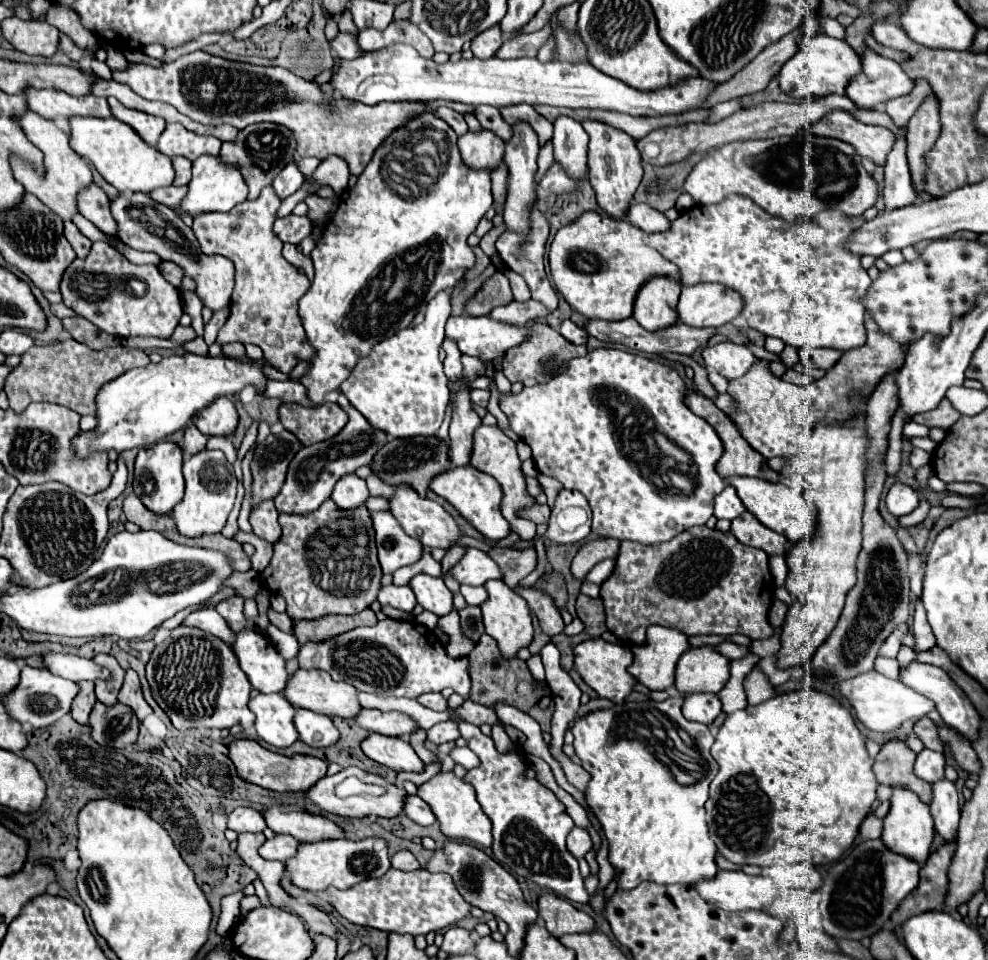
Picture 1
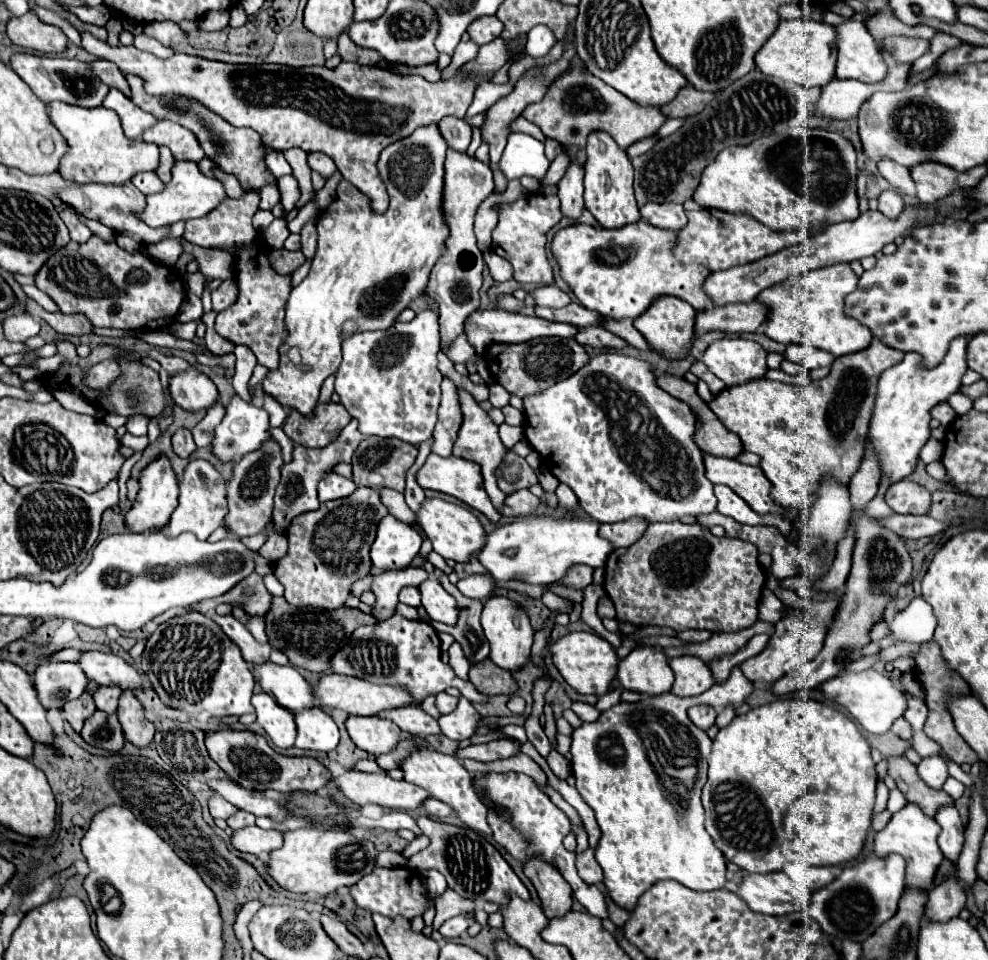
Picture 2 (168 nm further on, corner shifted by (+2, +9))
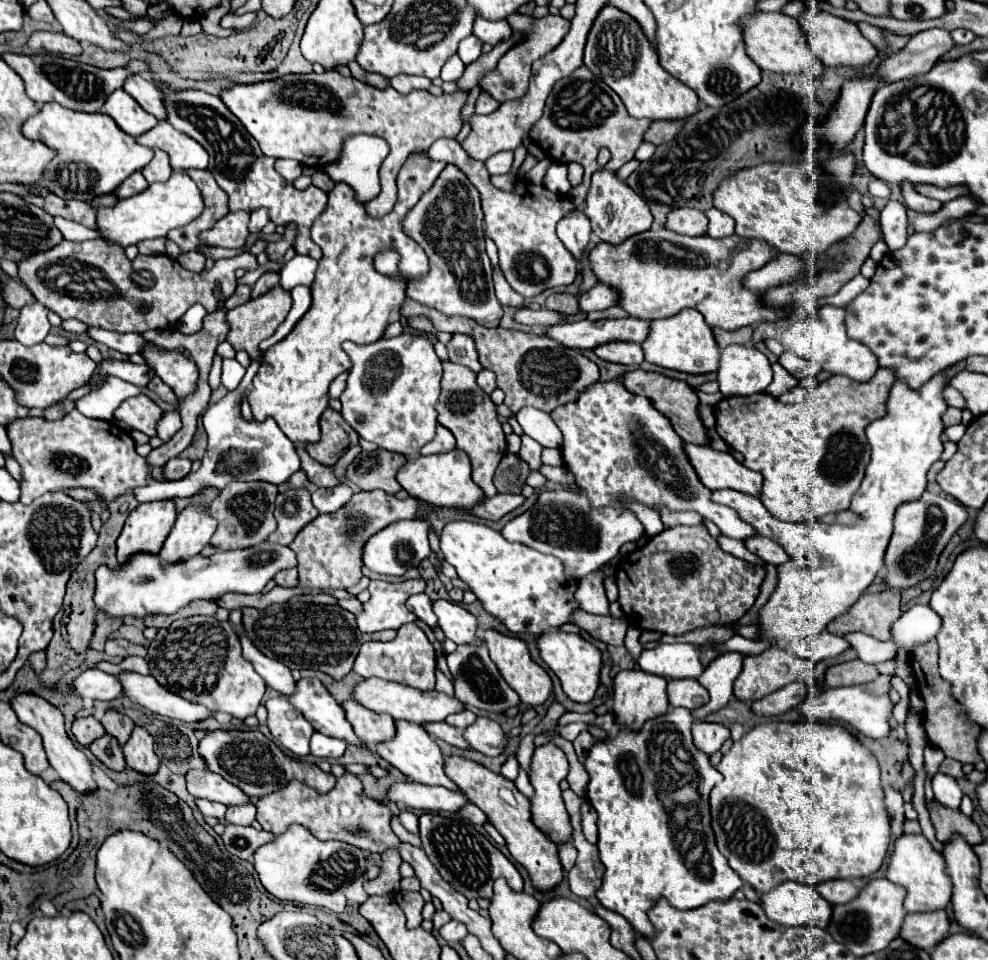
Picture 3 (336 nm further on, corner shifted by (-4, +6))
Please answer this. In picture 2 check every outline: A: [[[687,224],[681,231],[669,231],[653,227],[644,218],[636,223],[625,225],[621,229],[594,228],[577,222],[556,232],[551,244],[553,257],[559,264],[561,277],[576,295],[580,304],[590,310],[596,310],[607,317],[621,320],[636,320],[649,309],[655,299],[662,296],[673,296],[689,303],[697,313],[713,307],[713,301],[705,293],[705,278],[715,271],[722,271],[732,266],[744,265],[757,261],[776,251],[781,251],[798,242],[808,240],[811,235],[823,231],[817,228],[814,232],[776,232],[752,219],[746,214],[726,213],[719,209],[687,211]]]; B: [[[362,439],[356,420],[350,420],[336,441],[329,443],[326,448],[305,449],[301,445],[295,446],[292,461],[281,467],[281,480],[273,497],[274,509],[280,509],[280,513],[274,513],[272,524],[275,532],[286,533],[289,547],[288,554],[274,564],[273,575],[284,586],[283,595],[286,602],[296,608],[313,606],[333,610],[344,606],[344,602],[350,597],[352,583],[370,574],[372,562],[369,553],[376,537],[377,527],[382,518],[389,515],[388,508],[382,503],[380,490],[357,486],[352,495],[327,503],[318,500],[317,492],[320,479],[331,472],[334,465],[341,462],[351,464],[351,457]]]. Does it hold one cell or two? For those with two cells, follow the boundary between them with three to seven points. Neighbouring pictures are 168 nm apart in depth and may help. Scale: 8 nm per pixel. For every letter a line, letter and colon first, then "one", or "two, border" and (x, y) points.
A: two, border (677, 232), (672, 253), (681, 262), (694, 261), (713, 271)
B: two, border (321, 503), (317, 508), (307, 510), (296, 516), (287, 526), (286, 532)

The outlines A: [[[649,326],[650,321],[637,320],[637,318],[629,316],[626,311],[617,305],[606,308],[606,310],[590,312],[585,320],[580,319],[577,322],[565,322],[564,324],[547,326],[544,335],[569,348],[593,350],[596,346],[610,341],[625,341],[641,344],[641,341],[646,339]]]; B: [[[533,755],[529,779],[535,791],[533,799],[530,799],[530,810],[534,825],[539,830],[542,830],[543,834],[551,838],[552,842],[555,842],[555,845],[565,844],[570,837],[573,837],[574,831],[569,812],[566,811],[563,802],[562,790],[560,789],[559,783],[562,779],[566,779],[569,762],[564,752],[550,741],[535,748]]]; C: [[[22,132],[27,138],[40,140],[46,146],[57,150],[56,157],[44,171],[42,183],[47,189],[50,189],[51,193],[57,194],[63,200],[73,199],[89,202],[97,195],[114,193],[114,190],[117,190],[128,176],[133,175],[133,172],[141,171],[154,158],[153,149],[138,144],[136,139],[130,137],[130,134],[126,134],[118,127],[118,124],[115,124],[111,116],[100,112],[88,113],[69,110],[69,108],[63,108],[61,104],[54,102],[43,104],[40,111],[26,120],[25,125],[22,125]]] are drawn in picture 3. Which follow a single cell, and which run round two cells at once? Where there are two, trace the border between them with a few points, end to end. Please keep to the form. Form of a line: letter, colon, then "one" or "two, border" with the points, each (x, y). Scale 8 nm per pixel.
A: two, border (629, 316), (596, 320), (587, 319)
B: one
C: one

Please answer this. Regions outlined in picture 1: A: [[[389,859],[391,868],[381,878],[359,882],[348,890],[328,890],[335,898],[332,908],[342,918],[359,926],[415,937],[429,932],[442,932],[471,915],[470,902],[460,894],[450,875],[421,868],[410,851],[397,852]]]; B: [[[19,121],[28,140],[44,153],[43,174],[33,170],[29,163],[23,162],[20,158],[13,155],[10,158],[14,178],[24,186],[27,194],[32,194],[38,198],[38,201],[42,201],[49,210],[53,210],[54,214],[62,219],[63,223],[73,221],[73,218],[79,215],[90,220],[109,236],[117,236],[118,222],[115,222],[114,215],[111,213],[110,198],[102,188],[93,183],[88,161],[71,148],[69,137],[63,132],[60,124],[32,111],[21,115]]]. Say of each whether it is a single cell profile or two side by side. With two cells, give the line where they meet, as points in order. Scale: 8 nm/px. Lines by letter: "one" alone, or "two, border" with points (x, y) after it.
A: two, border (420, 867), (410, 870), (391, 868)
B: two, border (92, 182), (77, 196), (77, 208), (80, 211), (80, 215)

